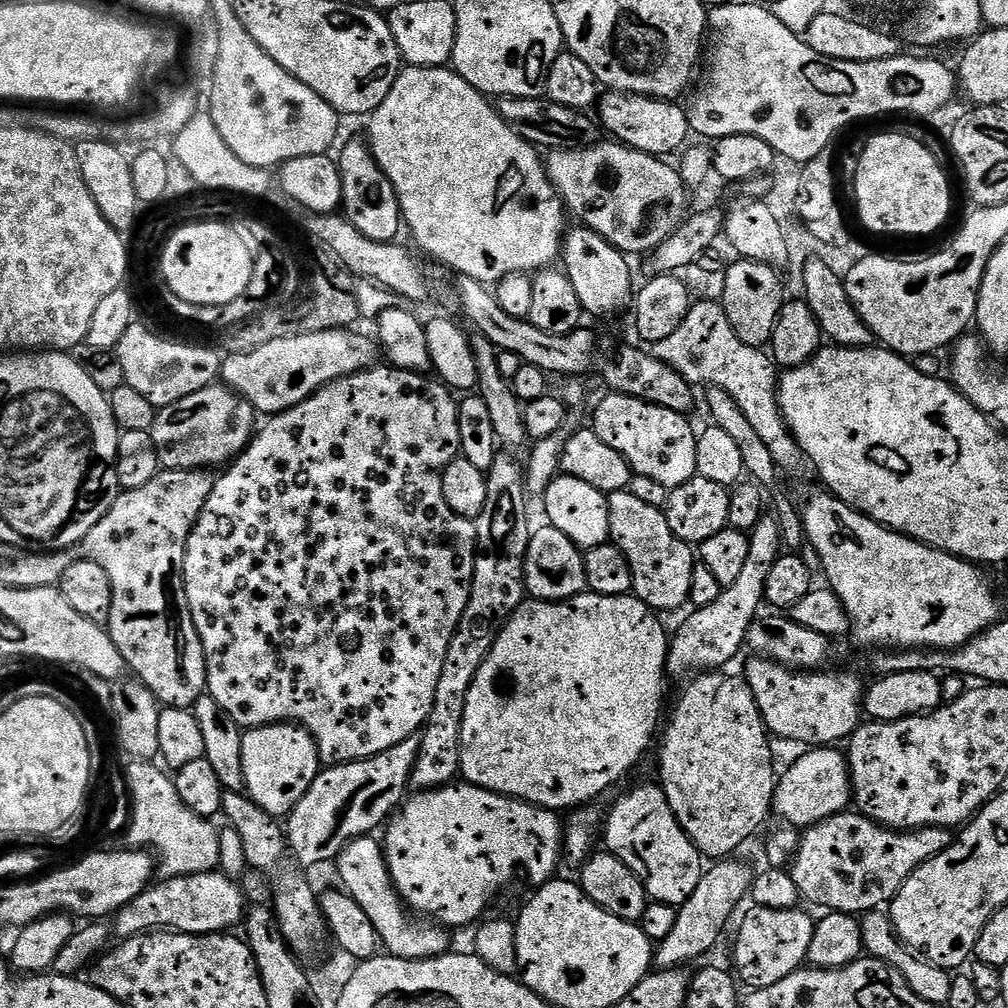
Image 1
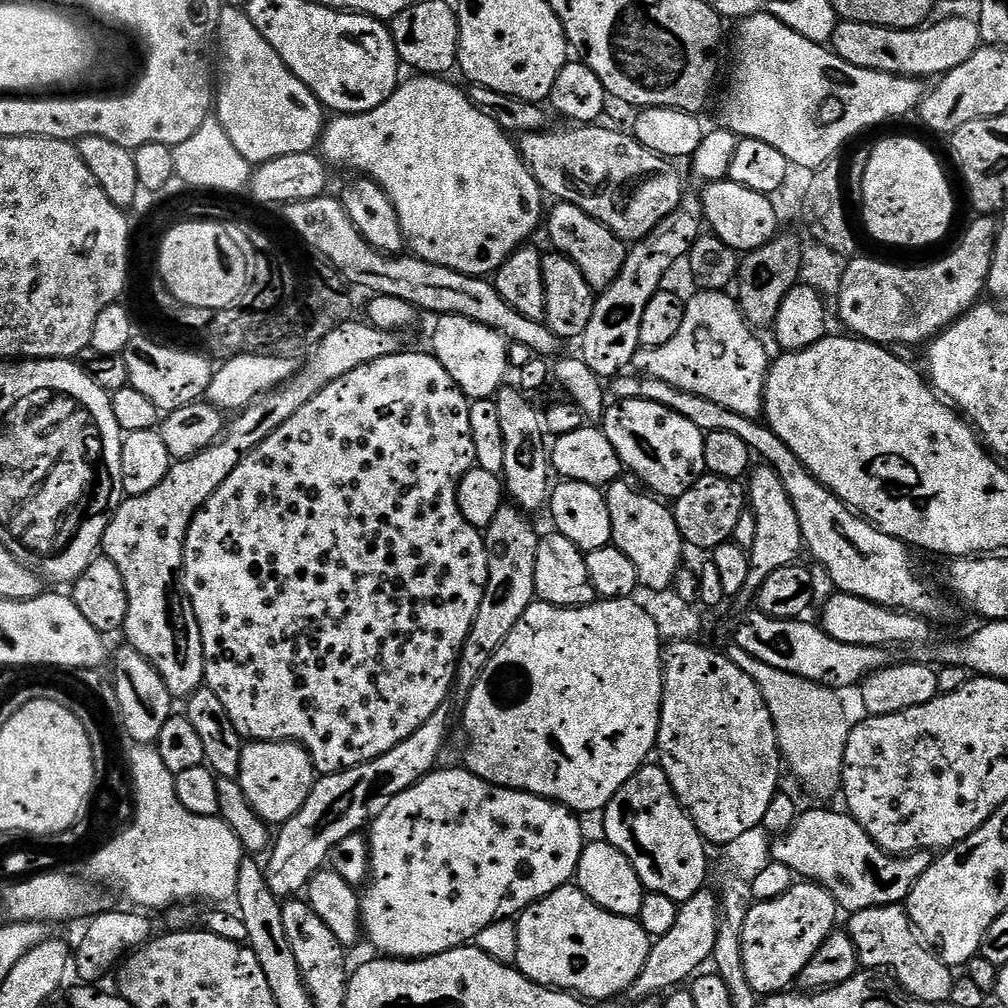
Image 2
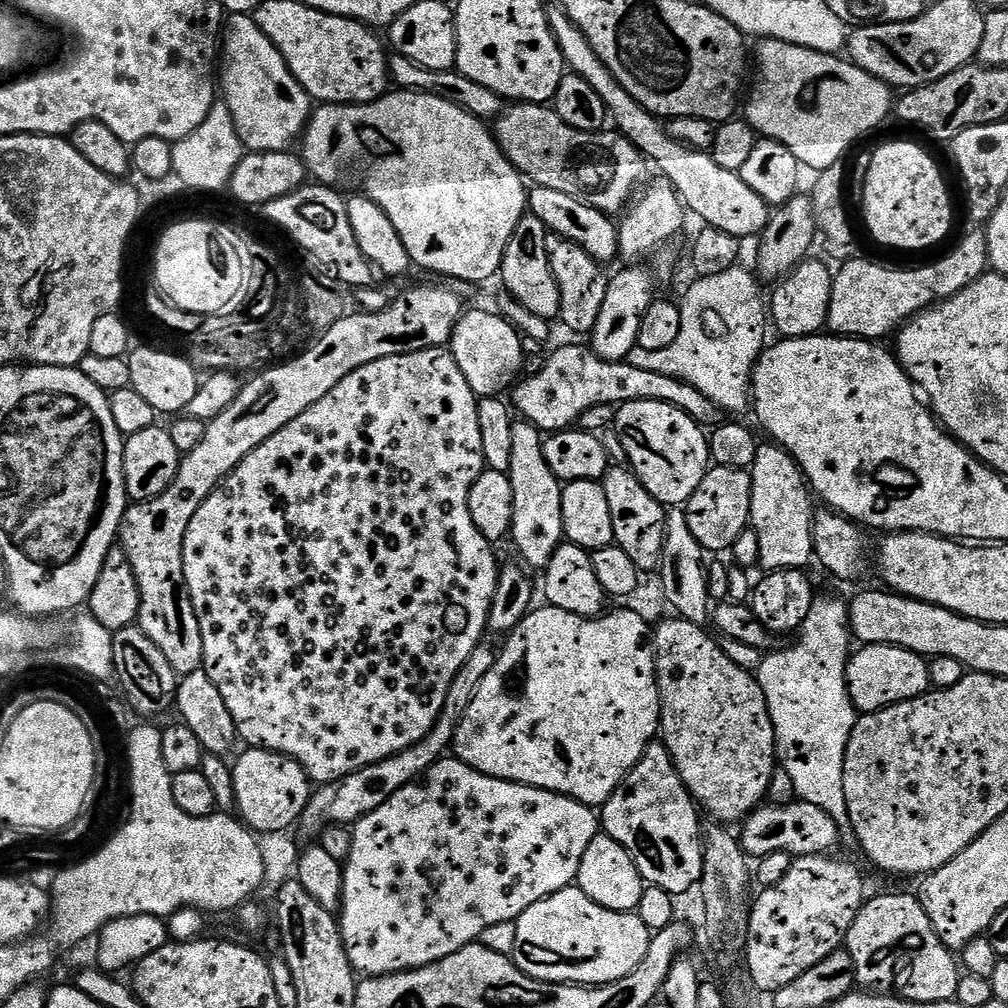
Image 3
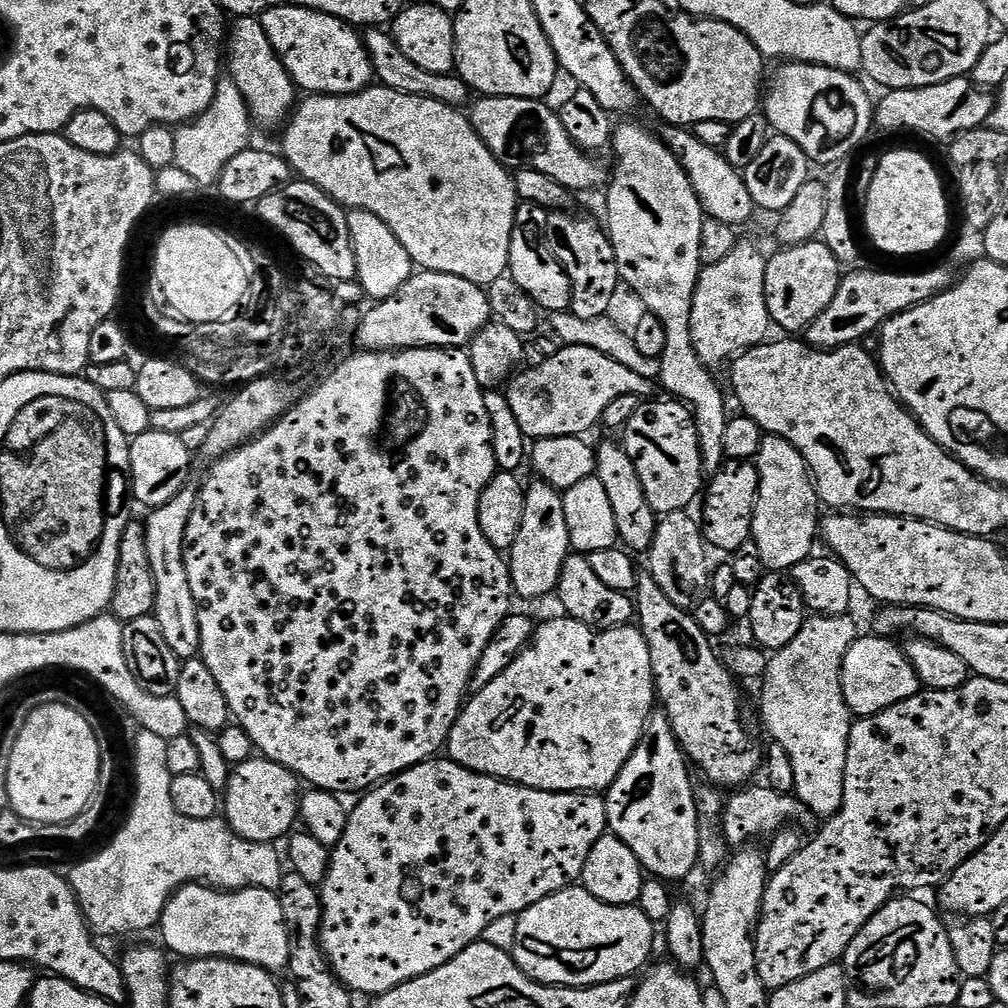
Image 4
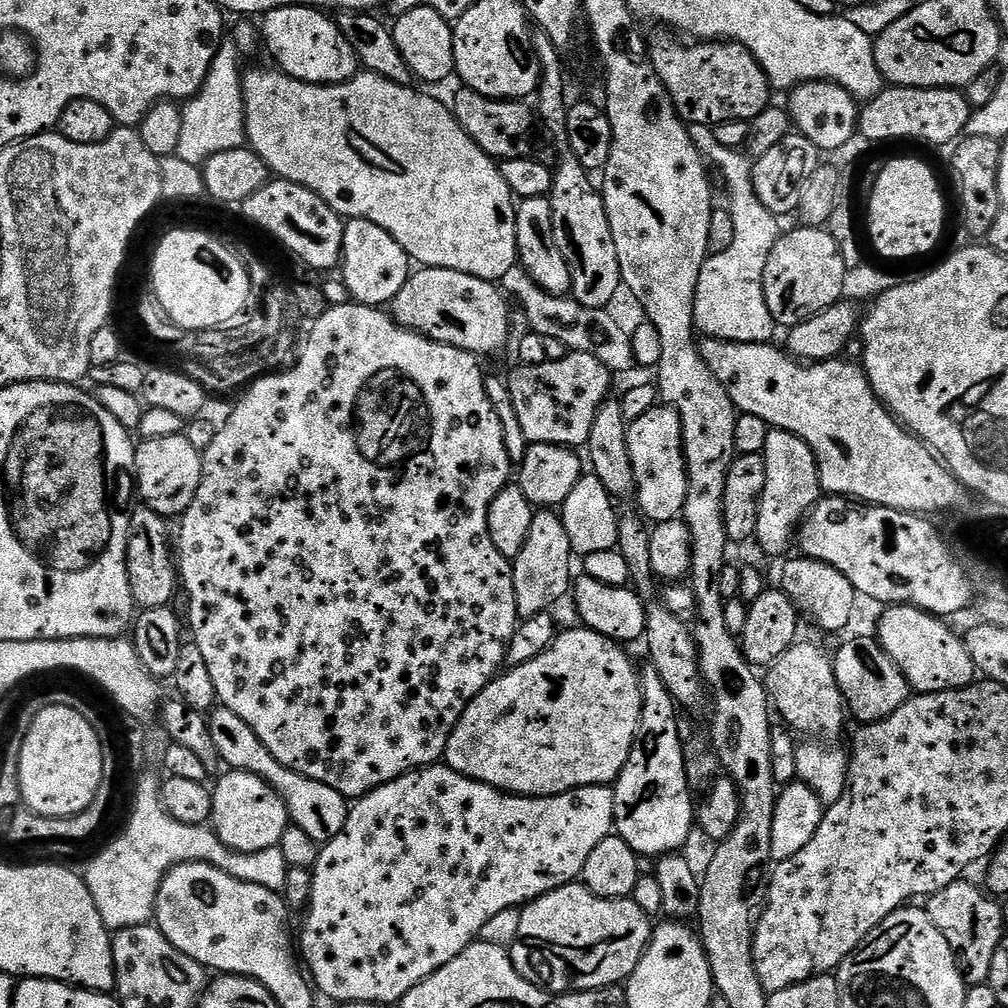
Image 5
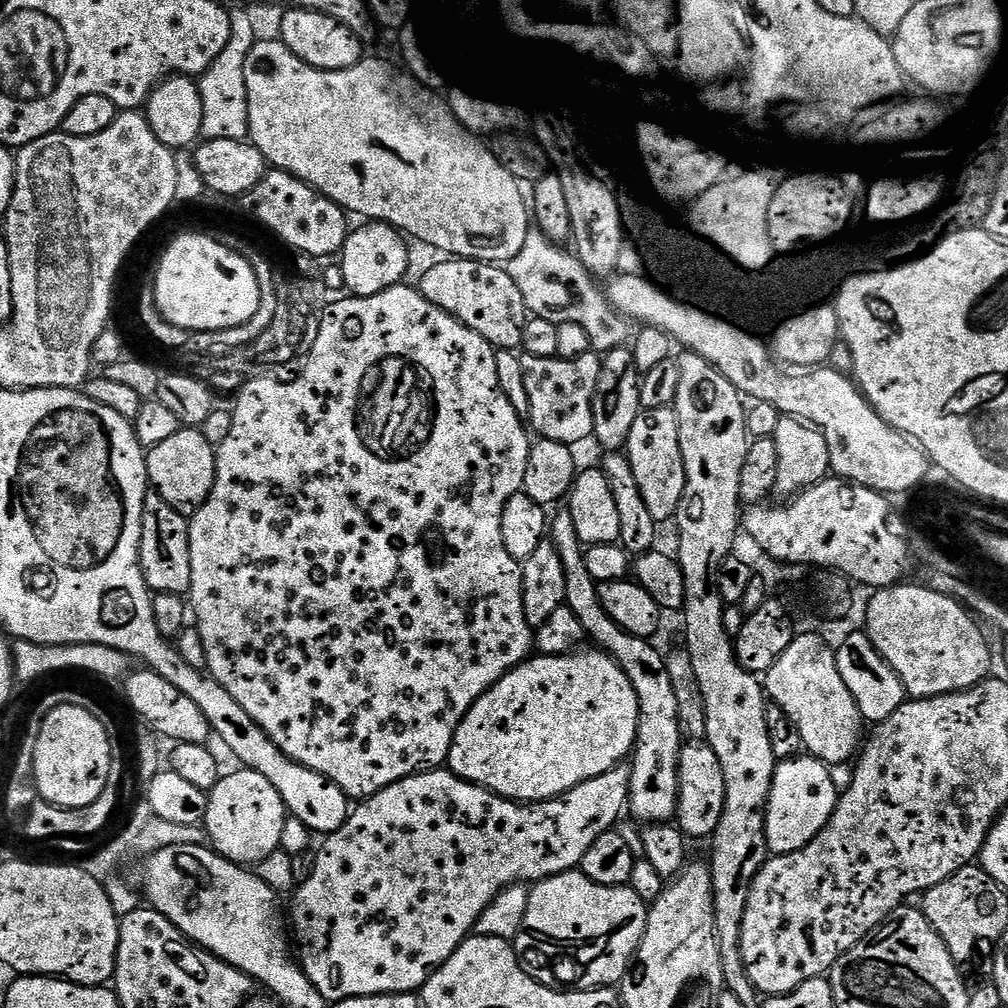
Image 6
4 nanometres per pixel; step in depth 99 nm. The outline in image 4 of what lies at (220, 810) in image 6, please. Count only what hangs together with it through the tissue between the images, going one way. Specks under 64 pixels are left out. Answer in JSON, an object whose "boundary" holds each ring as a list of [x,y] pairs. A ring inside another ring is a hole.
{"boundary":[[[249,758],[228,773],[228,788],[222,794],[222,816],[243,840],[271,844],[297,827],[301,795],[302,781],[295,772],[273,760]]]}

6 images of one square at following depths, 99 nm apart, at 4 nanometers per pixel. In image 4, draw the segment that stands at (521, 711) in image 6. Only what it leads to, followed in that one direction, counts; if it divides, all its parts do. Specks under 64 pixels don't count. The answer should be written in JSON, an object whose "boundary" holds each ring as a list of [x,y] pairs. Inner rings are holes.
{"boundary":[[[560,614],[557,620],[541,623],[537,627],[536,633],[532,635],[532,641],[516,655],[514,662],[510,662],[510,666],[506,666],[506,670],[502,670],[502,674],[498,674],[498,678],[494,678],[494,682],[490,682],[490,686],[475,693],[465,703],[460,716],[456,719],[456,724],[452,727],[452,733],[448,735],[446,756],[447,759],[462,765],[463,768],[468,768],[471,772],[477,772],[483,776],[493,776],[495,780],[507,780],[510,784],[521,784],[523,788],[533,788],[543,792],[600,794],[618,778],[622,766],[626,766],[626,762],[638,746],[644,733],[644,727],[648,725],[648,720],[657,704],[656,679],[652,676],[650,650],[639,627],[625,626],[601,632],[572,619],[567,614]]]}

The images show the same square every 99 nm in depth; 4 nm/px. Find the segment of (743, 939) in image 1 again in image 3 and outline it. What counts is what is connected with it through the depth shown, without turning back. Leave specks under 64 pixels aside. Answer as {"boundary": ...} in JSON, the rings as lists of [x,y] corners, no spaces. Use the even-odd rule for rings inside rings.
{"boundary":[[[828,854],[797,856],[782,882],[755,897],[746,961],[751,987],[757,993],[775,994],[782,986],[790,986],[810,966],[818,966],[822,958],[841,951],[847,941],[850,926],[864,907],[864,880],[854,865],[832,859],[836,858]]]}

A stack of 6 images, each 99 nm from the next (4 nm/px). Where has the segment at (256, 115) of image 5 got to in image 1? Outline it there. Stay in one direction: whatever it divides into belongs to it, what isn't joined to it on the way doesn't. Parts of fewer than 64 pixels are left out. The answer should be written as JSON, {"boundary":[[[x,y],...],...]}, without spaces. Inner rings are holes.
{"boundary":[[[405,67],[401,71],[399,78],[394,82],[390,94],[386,94],[386,102],[382,102],[382,106],[378,106],[375,112],[371,113],[368,122],[369,137],[367,136],[367,139],[370,141],[374,158],[378,162],[378,166],[382,166],[386,178],[390,178],[390,182],[398,194],[400,215],[407,231],[408,228],[412,231],[412,236],[416,239],[417,246],[426,255],[433,256],[438,263],[445,264],[448,268],[453,268],[456,274],[460,276],[469,276],[489,286],[499,284],[503,276],[509,276],[515,272],[535,274],[555,265],[561,259],[566,232],[566,223],[564,224],[566,209],[563,200],[556,193],[556,187],[552,184],[552,179],[548,177],[548,170],[541,153],[533,148],[531,144],[527,144],[498,115],[495,107],[489,103],[484,93],[479,92],[474,86],[470,86],[470,82],[466,82],[466,78],[462,78],[451,67]]]}

